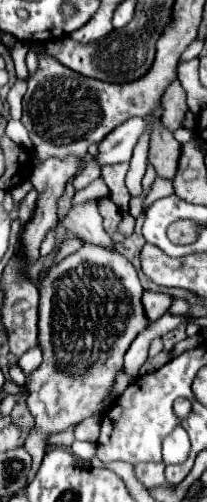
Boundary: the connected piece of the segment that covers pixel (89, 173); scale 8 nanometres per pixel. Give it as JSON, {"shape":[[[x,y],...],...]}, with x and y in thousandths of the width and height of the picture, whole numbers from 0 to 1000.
{"shape":[[[454,315],[435,317],[415,325],[411,335],[353,355],[362,382],[396,378],[396,375],[411,375],[483,351],[488,333]]]}

